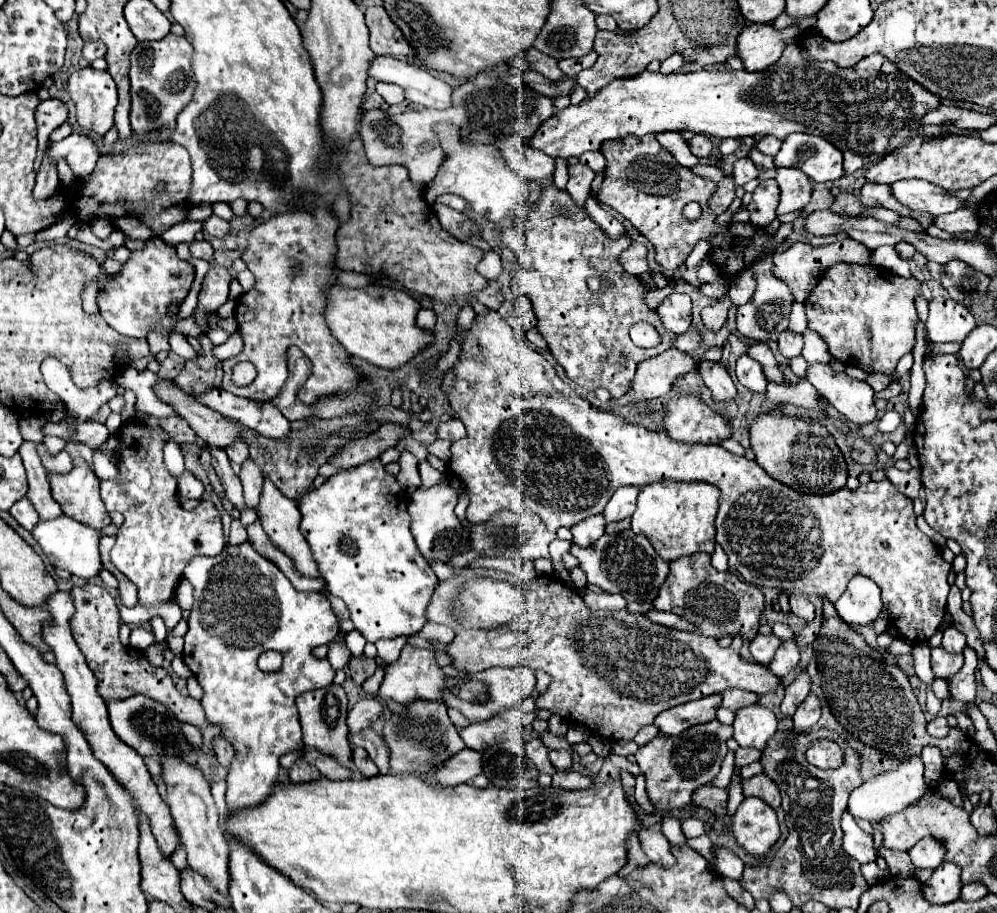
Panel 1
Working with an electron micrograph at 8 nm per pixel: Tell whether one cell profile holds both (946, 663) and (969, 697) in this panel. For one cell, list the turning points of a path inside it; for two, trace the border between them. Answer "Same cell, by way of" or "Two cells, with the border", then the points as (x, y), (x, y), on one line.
Two cells, with the border (947, 680), (950, 679), (950, 676), (956, 675), (963, 668), (963, 654)

